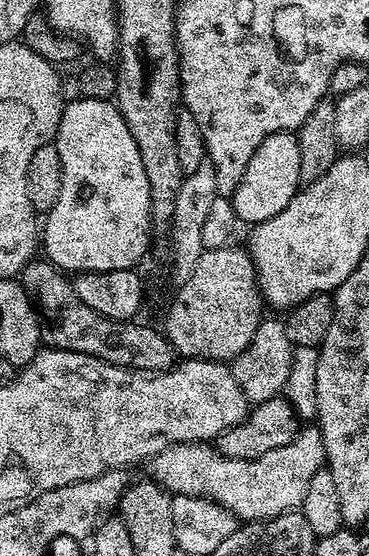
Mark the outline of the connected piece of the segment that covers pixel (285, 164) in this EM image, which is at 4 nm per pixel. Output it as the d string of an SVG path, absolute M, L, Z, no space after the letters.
M272 133L259 143L259 151L251 155L251 163L247 163L247 171L243 179L239 179L239 187L235 187L232 195L233 206L237 212L238 222L252 227L279 215L291 203L301 185L299 179L299 143L293 133Z

